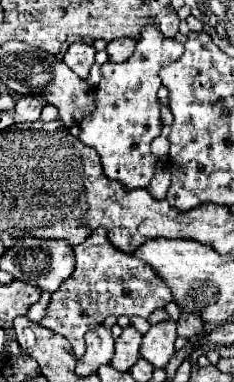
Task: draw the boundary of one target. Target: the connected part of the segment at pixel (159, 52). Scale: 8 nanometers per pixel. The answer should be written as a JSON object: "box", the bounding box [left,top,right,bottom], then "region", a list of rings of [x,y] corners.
{"box":[79,28,183,190],"region":[[[143,28],[141,40],[135,46],[133,56],[123,64],[105,62],[101,66],[103,80],[95,90],[95,112],[85,118],[81,126],[79,140],[93,146],[101,156],[101,166],[107,178],[121,182],[127,190],[147,188],[153,178],[155,158],[149,144],[161,132],[159,100],[157,90],[161,88],[159,70],[173,64],[183,54],[183,44],[173,38],[165,38],[157,28]]]}

